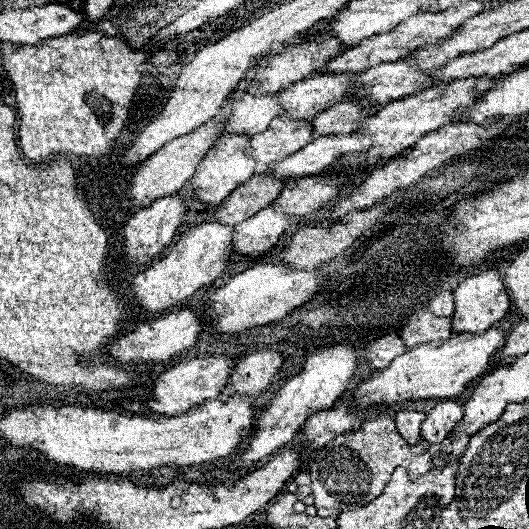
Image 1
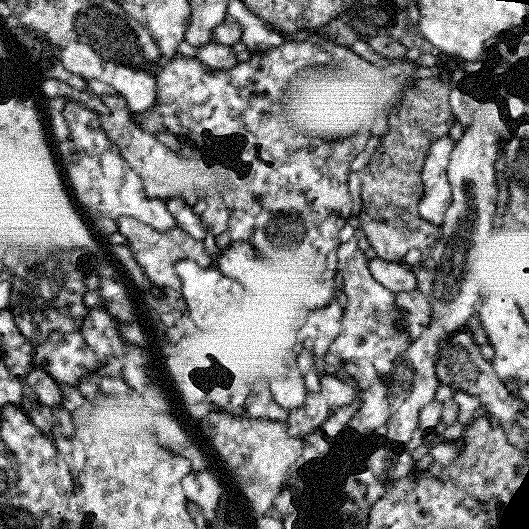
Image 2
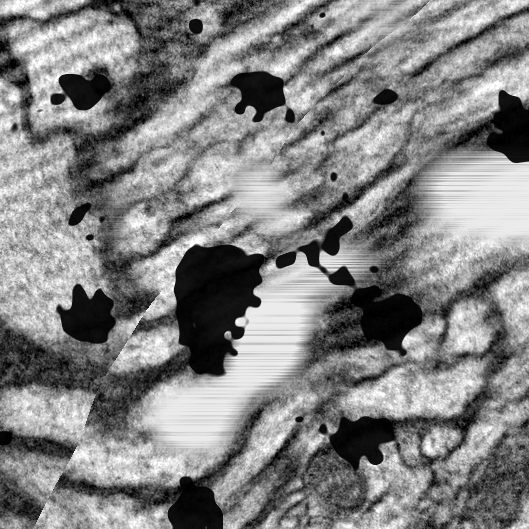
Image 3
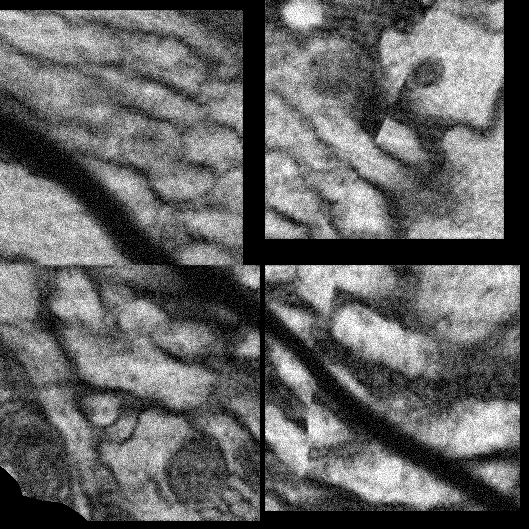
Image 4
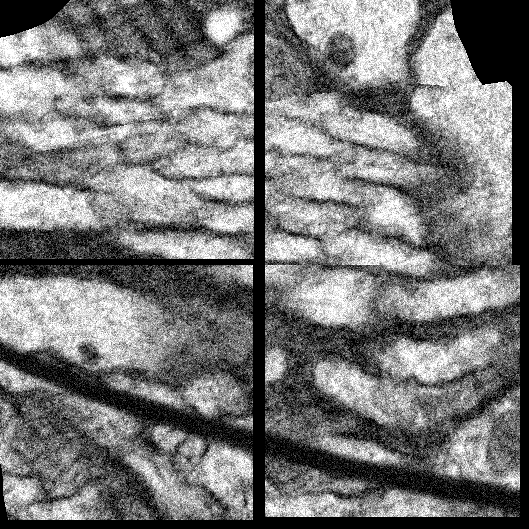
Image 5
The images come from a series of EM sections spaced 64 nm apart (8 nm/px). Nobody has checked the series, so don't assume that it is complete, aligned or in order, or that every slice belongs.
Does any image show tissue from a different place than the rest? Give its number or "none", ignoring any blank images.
2

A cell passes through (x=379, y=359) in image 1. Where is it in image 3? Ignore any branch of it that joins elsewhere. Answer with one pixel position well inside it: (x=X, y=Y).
(x=364, y=362)

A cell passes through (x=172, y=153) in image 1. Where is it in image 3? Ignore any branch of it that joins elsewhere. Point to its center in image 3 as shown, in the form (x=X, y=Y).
(x=154, y=174)

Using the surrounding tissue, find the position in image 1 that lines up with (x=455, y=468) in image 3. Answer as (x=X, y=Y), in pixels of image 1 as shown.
(x=453, y=447)

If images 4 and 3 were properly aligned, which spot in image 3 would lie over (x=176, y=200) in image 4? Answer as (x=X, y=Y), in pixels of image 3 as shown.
(x=307, y=169)

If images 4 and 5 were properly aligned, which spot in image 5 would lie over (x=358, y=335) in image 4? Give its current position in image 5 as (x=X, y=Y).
(x=407, y=304)

